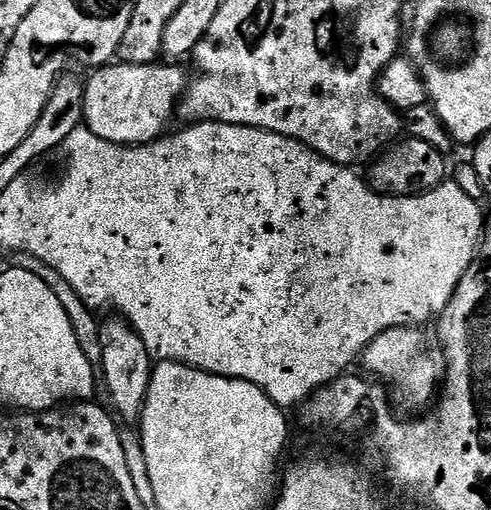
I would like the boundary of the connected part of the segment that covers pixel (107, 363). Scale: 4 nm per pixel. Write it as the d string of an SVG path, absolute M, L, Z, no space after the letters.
M114 317L115 319L107 319L99 327L99 359L97 355L97 363L101 368L101 383L107 386L107 395L111 398L109 407L112 412L120 420L124 419L124 424L138 424L143 406L145 405L145 397L149 393L149 381L153 370L153 357L149 353L149 349L145 349L145 341L141 341L141 337L131 327L131 324L122 317Z

